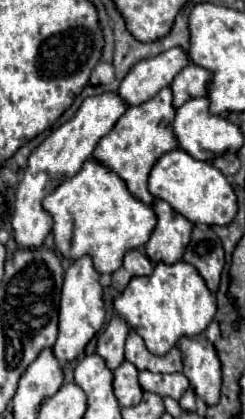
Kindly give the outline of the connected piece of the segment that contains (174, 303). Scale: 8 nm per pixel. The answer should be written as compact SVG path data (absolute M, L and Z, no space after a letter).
M156 264L152 276L136 276L114 300L116 312L138 332L152 354L166 354L182 336L198 336L216 314L216 296L204 284L204 278L184 264Z

